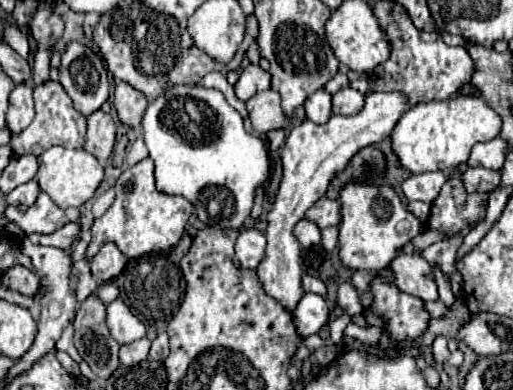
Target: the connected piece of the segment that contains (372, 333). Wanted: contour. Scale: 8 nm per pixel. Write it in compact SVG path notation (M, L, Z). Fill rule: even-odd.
M350 322L344 330L344 335L358 339L367 346L374 347L381 338L382 329L376 326L359 327Z

